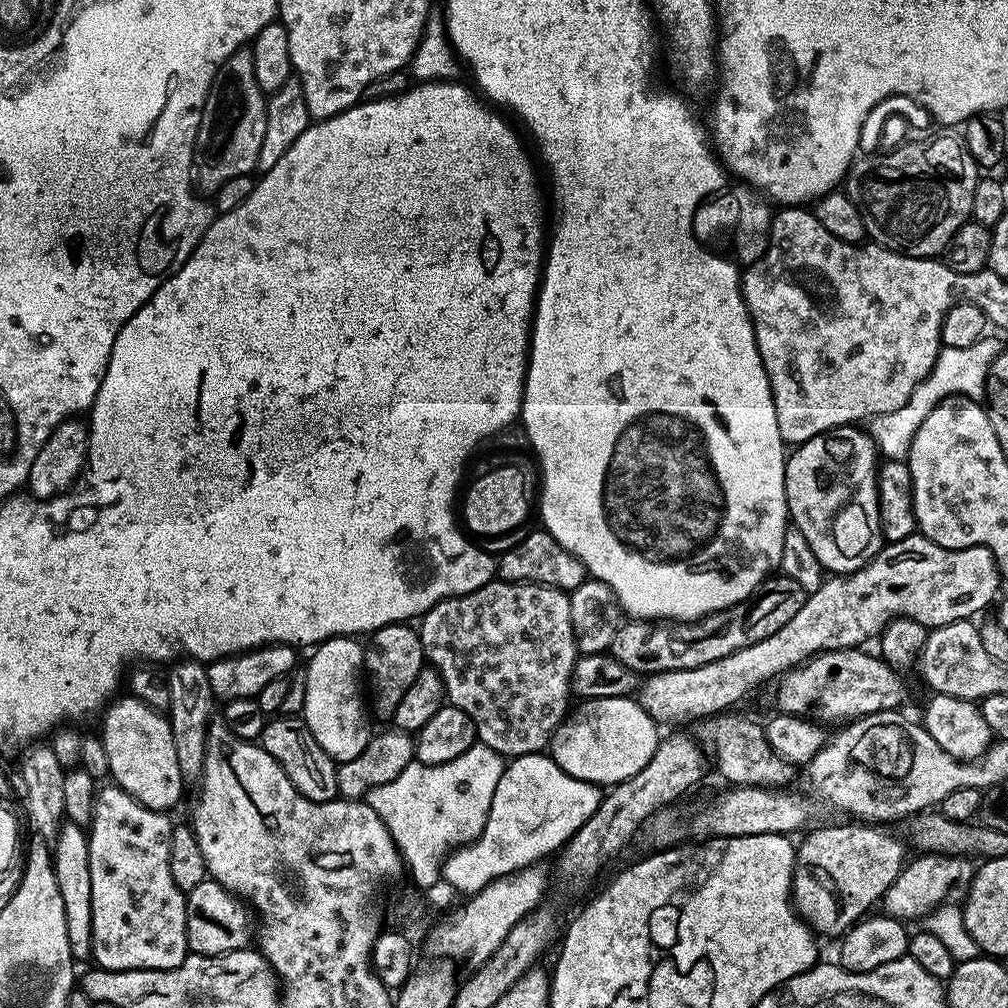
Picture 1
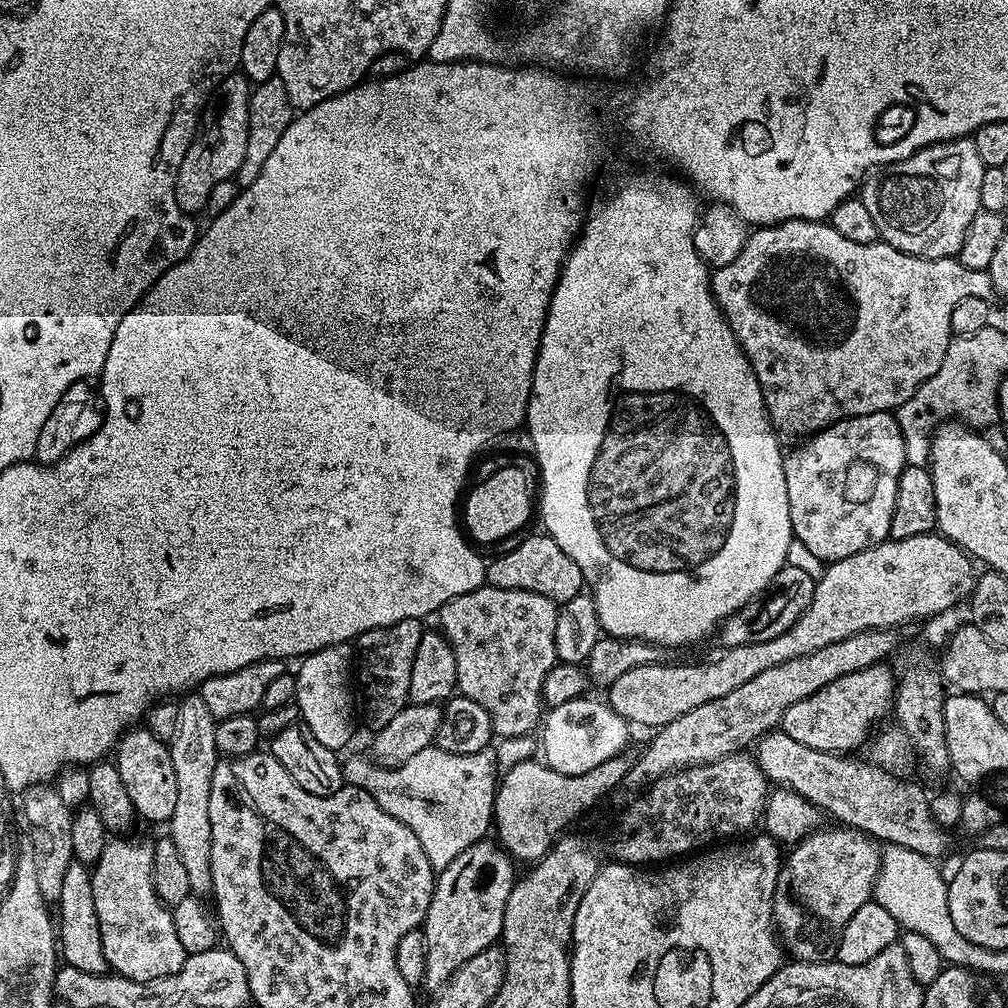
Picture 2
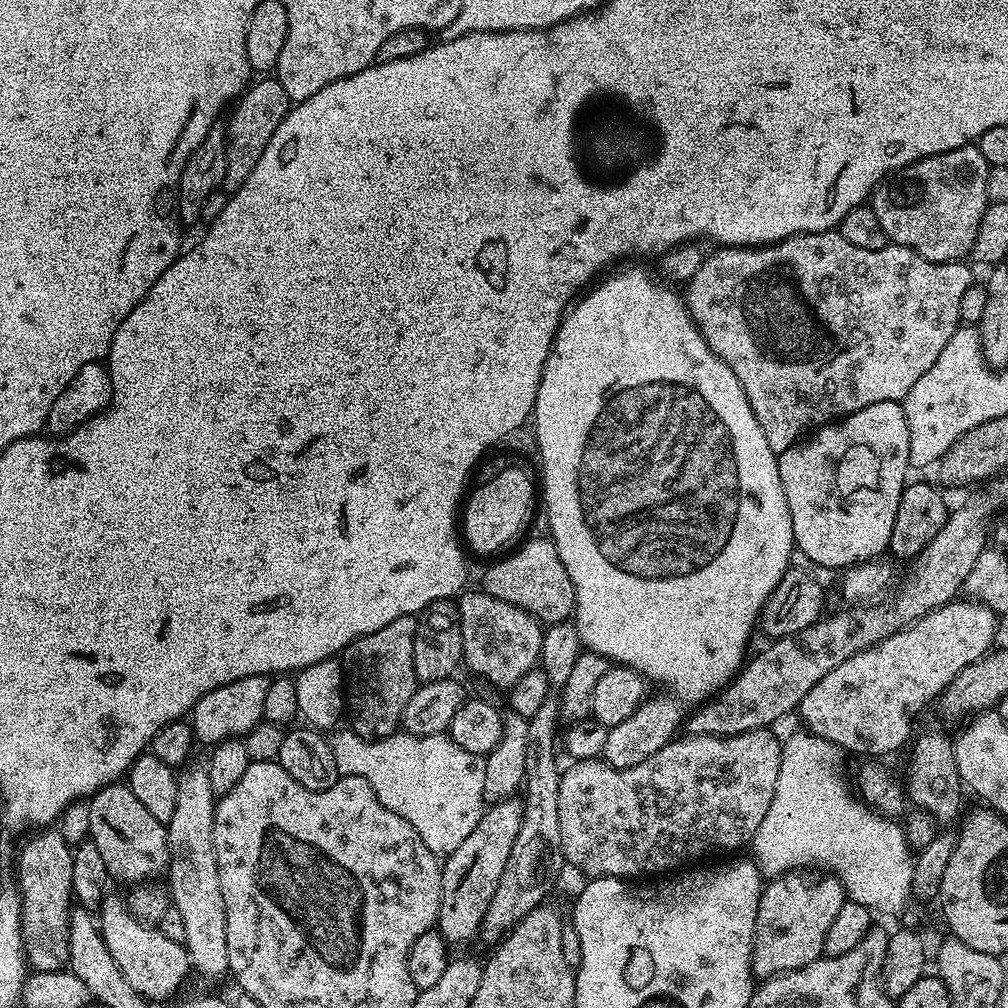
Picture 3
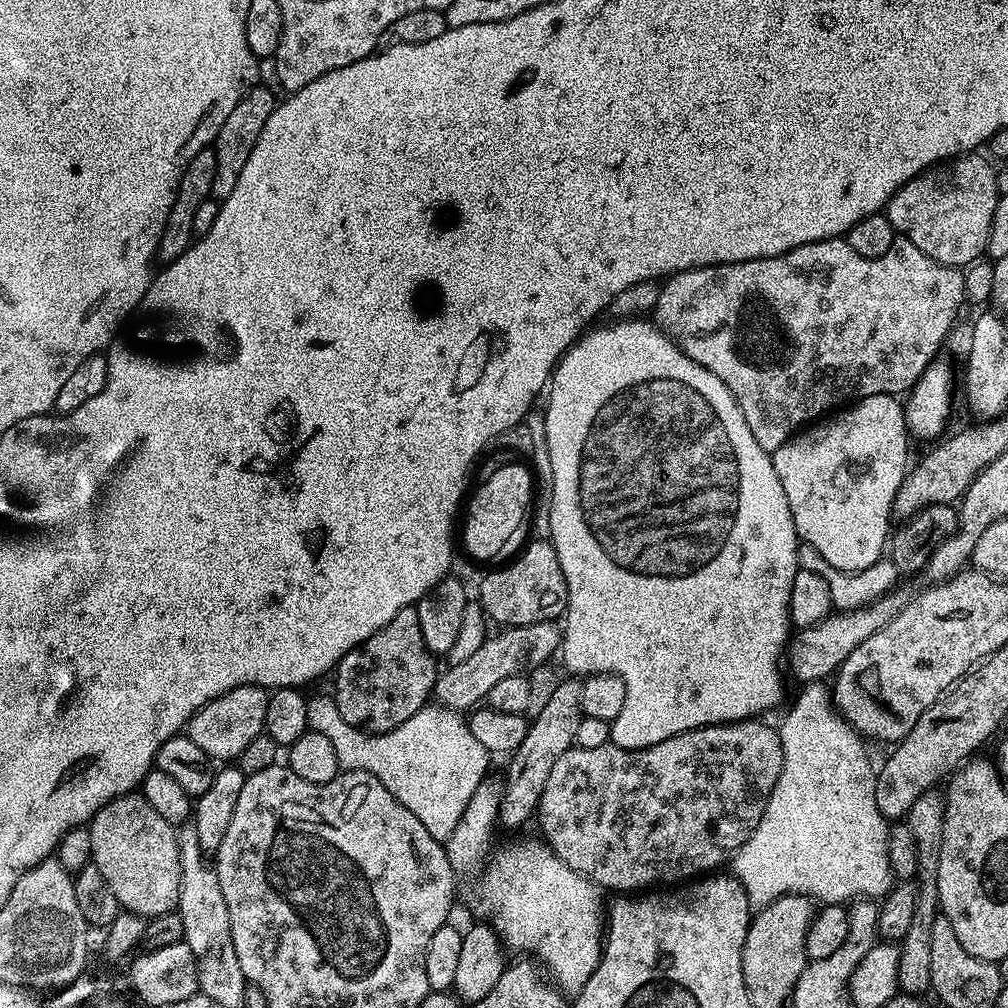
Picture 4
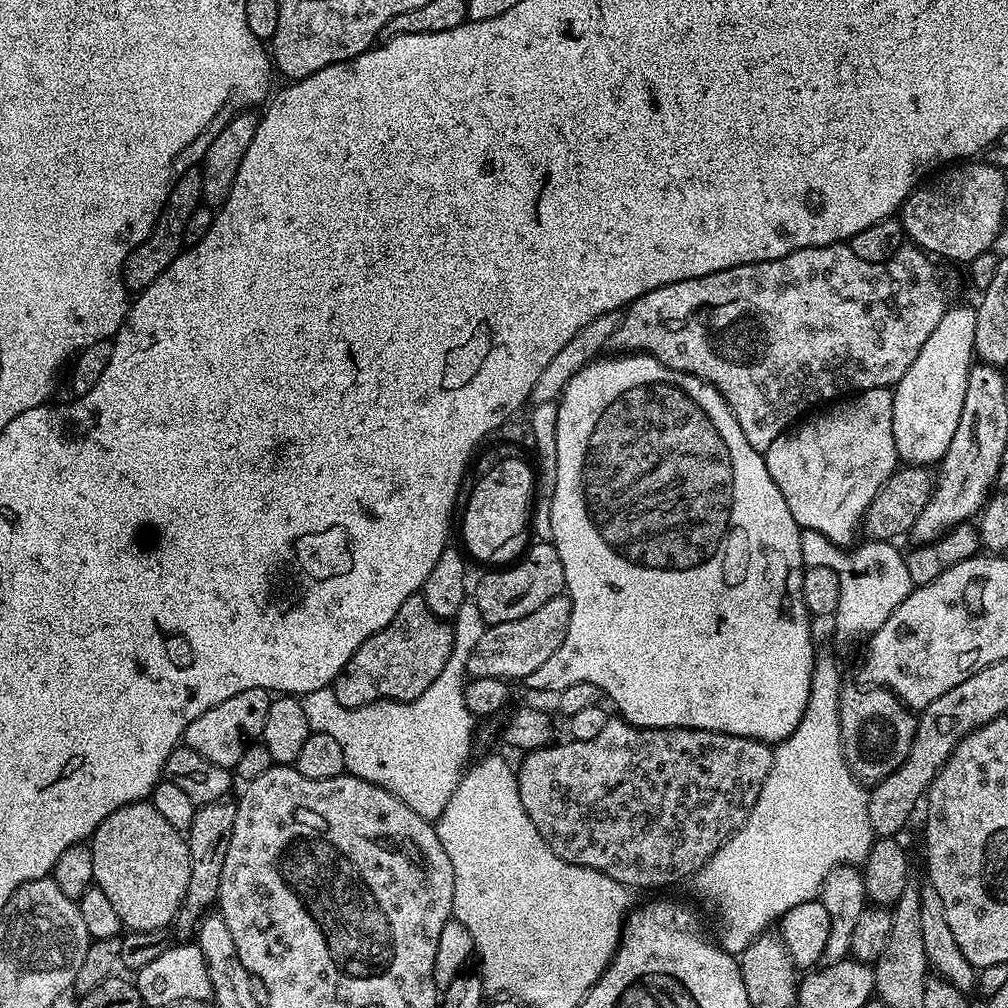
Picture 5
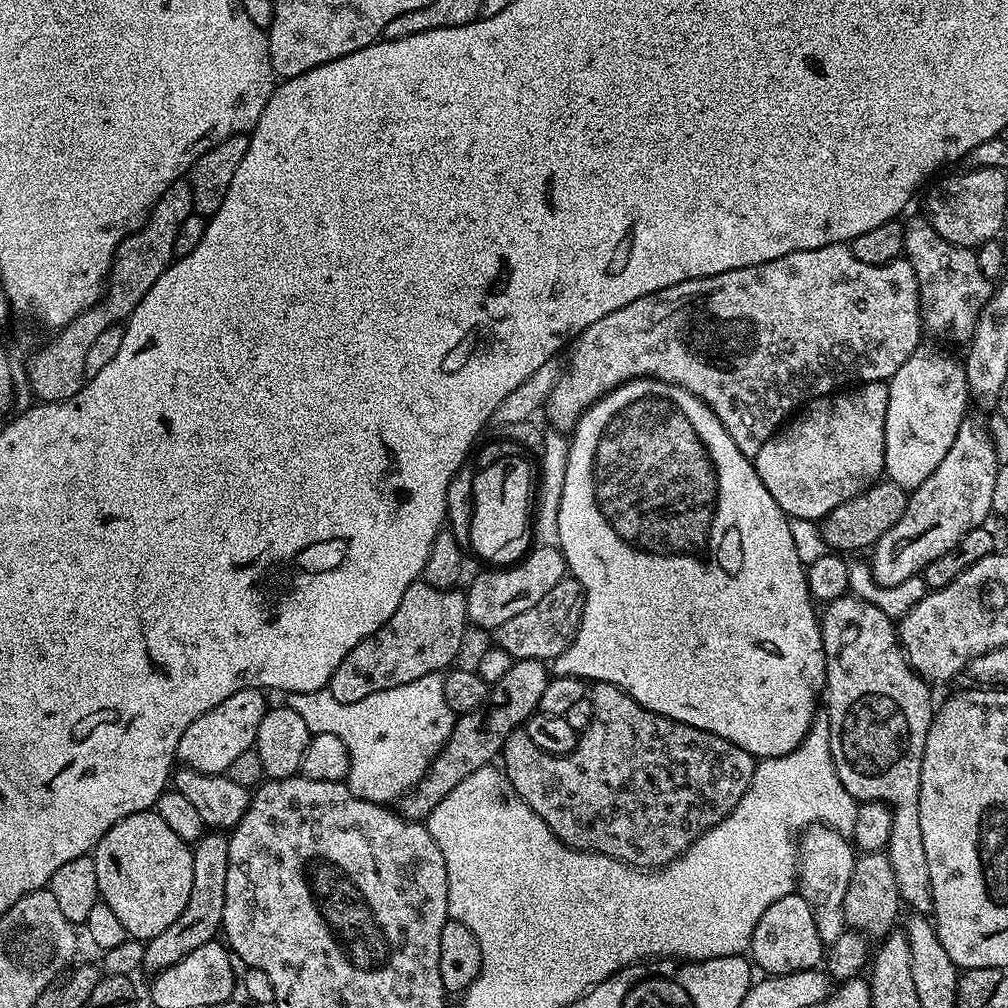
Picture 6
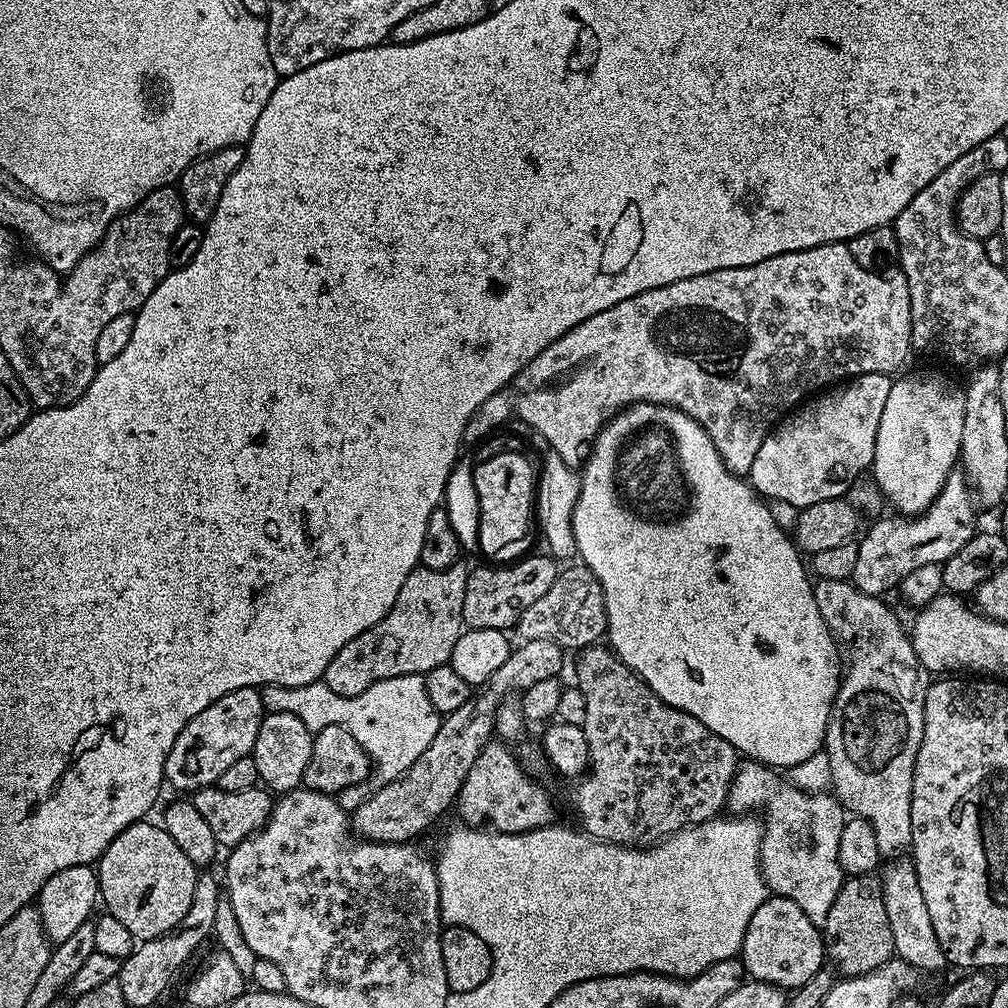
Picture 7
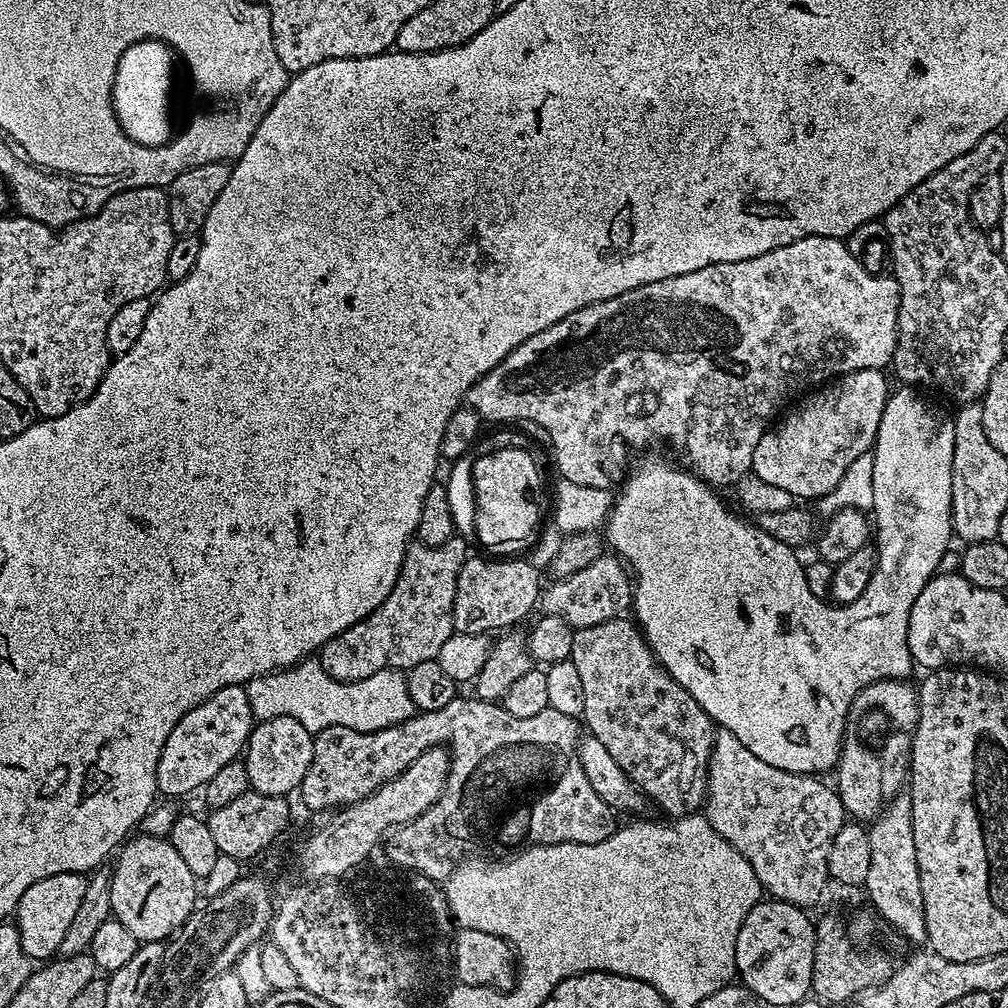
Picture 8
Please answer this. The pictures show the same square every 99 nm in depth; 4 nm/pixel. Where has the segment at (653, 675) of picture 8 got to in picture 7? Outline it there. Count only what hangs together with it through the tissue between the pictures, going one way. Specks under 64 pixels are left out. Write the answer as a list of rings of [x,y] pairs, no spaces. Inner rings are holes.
[[[600,644],[586,647],[579,651],[576,660],[576,687],[583,698],[586,699],[586,722],[583,725],[588,743],[588,759],[590,767],[583,776],[575,781],[576,789],[572,792],[572,808],[576,811],[576,816],[580,819],[579,827],[593,840],[602,840],[605,844],[622,844],[625,846],[652,846],[657,842],[673,836],[675,832],[680,832],[690,824],[701,824],[707,820],[717,819],[721,815],[722,809],[728,802],[728,791],[732,785],[732,779],[736,777],[738,767],[738,753],[734,745],[718,738],[714,730],[710,730],[698,718],[690,714],[681,712],[679,708],[672,707],[668,703],[662,702],[660,698],[644,682],[639,675],[630,671],[624,663],[615,656],[611,649]]]

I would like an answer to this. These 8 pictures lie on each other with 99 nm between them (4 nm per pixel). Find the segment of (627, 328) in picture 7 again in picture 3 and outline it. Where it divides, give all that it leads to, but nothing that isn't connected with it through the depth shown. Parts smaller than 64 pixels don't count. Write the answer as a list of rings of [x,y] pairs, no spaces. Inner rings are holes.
[[[836,230],[791,236],[776,244],[751,248],[720,246],[715,251],[713,256],[711,253],[704,259],[702,266],[698,266],[698,274],[688,280],[683,293],[684,302],[702,338],[706,338],[710,350],[718,354],[718,358],[722,358],[722,362],[726,362],[726,366],[734,370],[738,382],[742,382],[742,390],[746,390],[750,410],[754,410],[754,418],[758,418],[758,426],[762,426],[762,434],[766,434],[770,450],[777,454],[785,452],[809,430],[831,424],[866,406],[874,406],[874,402],[903,401],[904,396],[910,394],[914,382],[918,382],[918,378],[922,378],[922,374],[926,374],[926,370],[930,370],[930,366],[938,362],[938,354],[942,354],[946,342],[950,342],[957,328],[961,327],[958,302],[962,302],[962,294],[966,294],[968,287],[974,283],[971,272],[973,269],[967,263],[935,264],[932,260],[922,258],[912,248],[891,242],[877,252],[862,250],[851,242],[846,242],[846,238],[842,238]]]

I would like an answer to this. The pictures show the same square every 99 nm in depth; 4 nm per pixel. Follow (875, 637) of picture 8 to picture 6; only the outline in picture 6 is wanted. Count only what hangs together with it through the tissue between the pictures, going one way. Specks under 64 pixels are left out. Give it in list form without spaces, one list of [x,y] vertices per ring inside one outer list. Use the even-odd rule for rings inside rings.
[[[917,350],[887,381],[888,405],[886,406],[886,434],[884,435],[884,470],[891,483],[900,485],[905,490],[917,488],[934,470],[938,470],[938,462],[946,458],[946,450],[954,443],[954,434],[958,434],[958,426],[970,412],[968,383],[964,373],[964,365],[959,359],[947,356],[944,352],[924,352]],[[645,378],[642,380],[628,380],[622,386],[615,388],[614,391],[607,392],[602,399],[589,406],[580,415],[579,422],[576,423],[575,428],[570,433],[566,478],[562,482],[562,502],[558,506],[558,538],[560,539],[558,547],[560,553],[564,556],[564,563],[571,579],[578,581],[580,589],[584,592],[584,609],[580,619],[580,628],[572,640],[572,645],[562,655],[551,661],[551,671],[558,676],[578,676],[585,682],[612,683],[614,686],[621,688],[630,698],[634,698],[634,702],[638,702],[646,710],[688,724],[691,728],[705,728],[707,732],[713,732],[716,736],[734,742],[742,750],[746,750],[757,758],[782,756],[787,752],[794,751],[802,742],[804,735],[808,733],[813,716],[817,715],[816,699],[819,696],[821,699],[826,685],[824,682],[824,647],[820,637],[818,612],[817,609],[812,609],[814,601],[806,582],[806,566],[800,561],[794,550],[794,538],[790,534],[789,519],[790,517],[782,510],[782,506],[778,506],[778,502],[774,502],[770,490],[766,490],[766,486],[762,486],[762,478],[758,478],[755,463],[749,457],[744,456],[738,450],[738,446],[734,446],[734,438],[730,438],[730,434],[726,434],[726,426],[722,426],[722,422],[714,414],[714,410],[710,410],[710,406],[706,406],[706,402],[702,402],[694,394],[690,394],[690,390],[686,390],[677,384],[667,384],[661,380]]]

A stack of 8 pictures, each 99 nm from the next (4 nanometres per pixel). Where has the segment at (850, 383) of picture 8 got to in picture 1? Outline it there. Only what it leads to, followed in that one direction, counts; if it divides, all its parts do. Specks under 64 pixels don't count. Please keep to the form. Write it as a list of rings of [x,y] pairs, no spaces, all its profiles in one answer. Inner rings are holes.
[[[845,426],[843,428],[831,428],[829,432],[818,434],[814,438],[807,440],[805,444],[793,447],[787,453],[784,462],[784,485],[786,486],[786,502],[788,503],[788,515],[791,523],[800,531],[802,538],[810,542],[810,550],[814,550],[814,558],[824,567],[828,574],[847,574],[856,572],[862,566],[866,566],[873,558],[879,554],[886,541],[880,535],[880,507],[878,506],[878,486],[876,478],[878,475],[878,449],[876,443],[872,441],[871,435],[863,427]]]

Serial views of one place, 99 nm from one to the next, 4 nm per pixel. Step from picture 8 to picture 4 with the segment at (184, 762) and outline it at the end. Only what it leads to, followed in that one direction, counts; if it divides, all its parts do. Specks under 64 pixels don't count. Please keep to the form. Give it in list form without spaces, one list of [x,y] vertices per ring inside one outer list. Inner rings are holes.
[[[253,684],[238,686],[199,708],[188,719],[186,735],[213,761],[235,761],[242,754],[242,750],[246,750],[246,746],[250,746],[250,742],[254,742],[254,738],[258,738],[264,732],[269,695],[269,689]]]

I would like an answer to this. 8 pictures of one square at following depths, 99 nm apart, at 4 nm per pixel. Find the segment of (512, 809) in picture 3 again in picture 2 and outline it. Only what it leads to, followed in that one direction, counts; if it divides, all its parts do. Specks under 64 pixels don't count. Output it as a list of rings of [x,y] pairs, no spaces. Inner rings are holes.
[[[495,839],[474,842],[450,866],[439,869],[436,889],[422,925],[426,942],[423,987],[436,994],[474,954],[493,947],[504,931],[504,911],[518,879],[513,857]]]

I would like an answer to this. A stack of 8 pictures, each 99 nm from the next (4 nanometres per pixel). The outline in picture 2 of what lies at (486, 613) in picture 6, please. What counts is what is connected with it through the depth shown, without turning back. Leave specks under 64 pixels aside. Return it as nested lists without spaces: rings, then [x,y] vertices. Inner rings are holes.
[[[539,535],[526,537],[517,548],[502,553],[493,564],[491,561],[486,568],[487,583],[502,590],[530,590],[550,598],[558,606],[570,602],[570,598],[585,591],[582,570],[578,570],[578,562],[574,562],[552,536]]]

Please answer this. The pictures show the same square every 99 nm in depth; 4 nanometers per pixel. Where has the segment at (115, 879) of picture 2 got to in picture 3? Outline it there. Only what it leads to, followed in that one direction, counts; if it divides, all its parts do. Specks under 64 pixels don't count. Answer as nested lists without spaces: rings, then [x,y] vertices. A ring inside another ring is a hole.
[[[105,899],[100,905],[98,923],[110,955],[114,962],[118,962],[118,970],[122,970],[126,982],[130,982],[130,986],[134,986],[134,990],[138,990],[138,994],[142,994],[145,1000],[171,1001],[190,973],[188,949],[178,942],[170,942],[170,938],[166,938],[159,927],[136,919],[123,899],[112,899]]]

